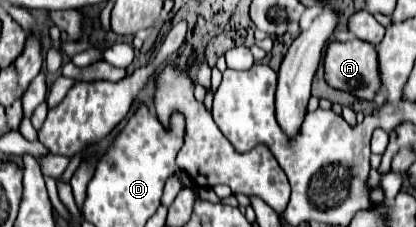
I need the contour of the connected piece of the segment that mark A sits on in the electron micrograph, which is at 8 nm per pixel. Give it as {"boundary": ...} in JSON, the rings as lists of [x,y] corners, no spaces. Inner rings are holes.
{"boundary":[[[359,38],[349,42],[333,40],[325,50],[325,80],[329,86],[337,90],[345,90],[363,100],[373,100],[381,90],[381,72],[379,72],[379,58],[375,46]]]}

